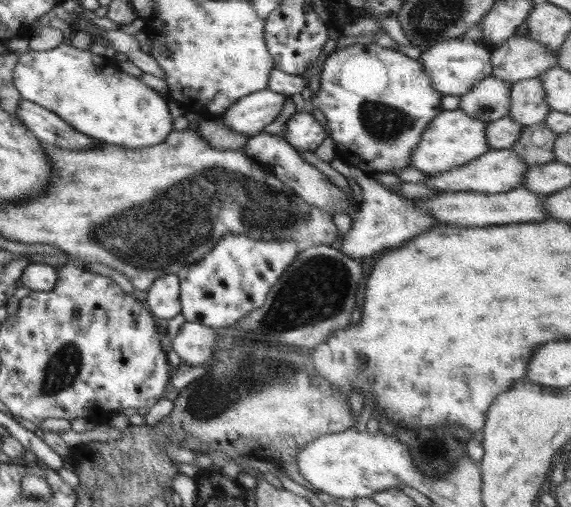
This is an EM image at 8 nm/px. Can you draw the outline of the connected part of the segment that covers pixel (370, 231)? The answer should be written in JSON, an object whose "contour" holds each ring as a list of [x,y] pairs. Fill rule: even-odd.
{"contour":[[[337,157],[330,162],[330,165],[346,178],[354,179],[363,190],[364,198],[360,202],[358,212],[353,217],[351,229],[347,235],[341,235],[335,243],[337,249],[343,254],[359,259],[359,257],[388,251],[423,235],[423,232],[429,231],[433,226],[439,225],[428,211],[416,206],[414,199],[408,200],[399,196],[393,190],[375,181],[373,176],[365,174],[364,171],[345,165]]]}

